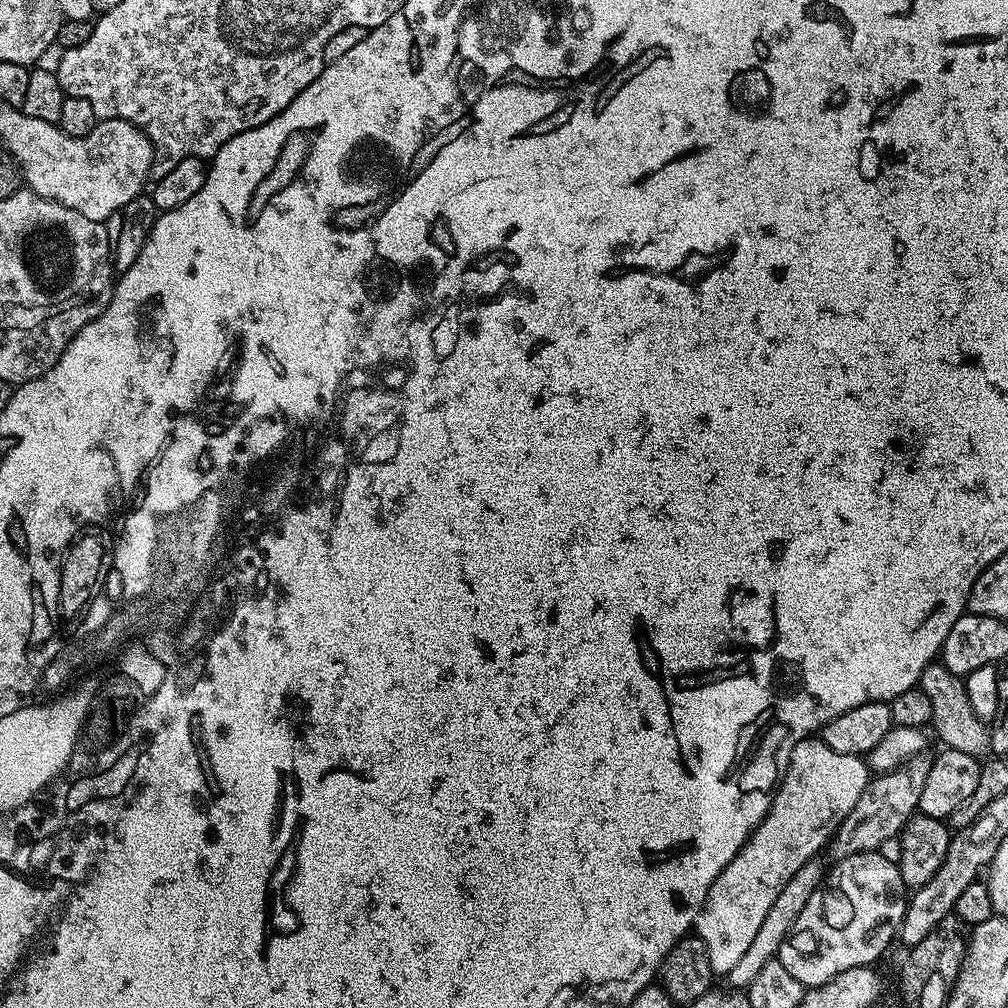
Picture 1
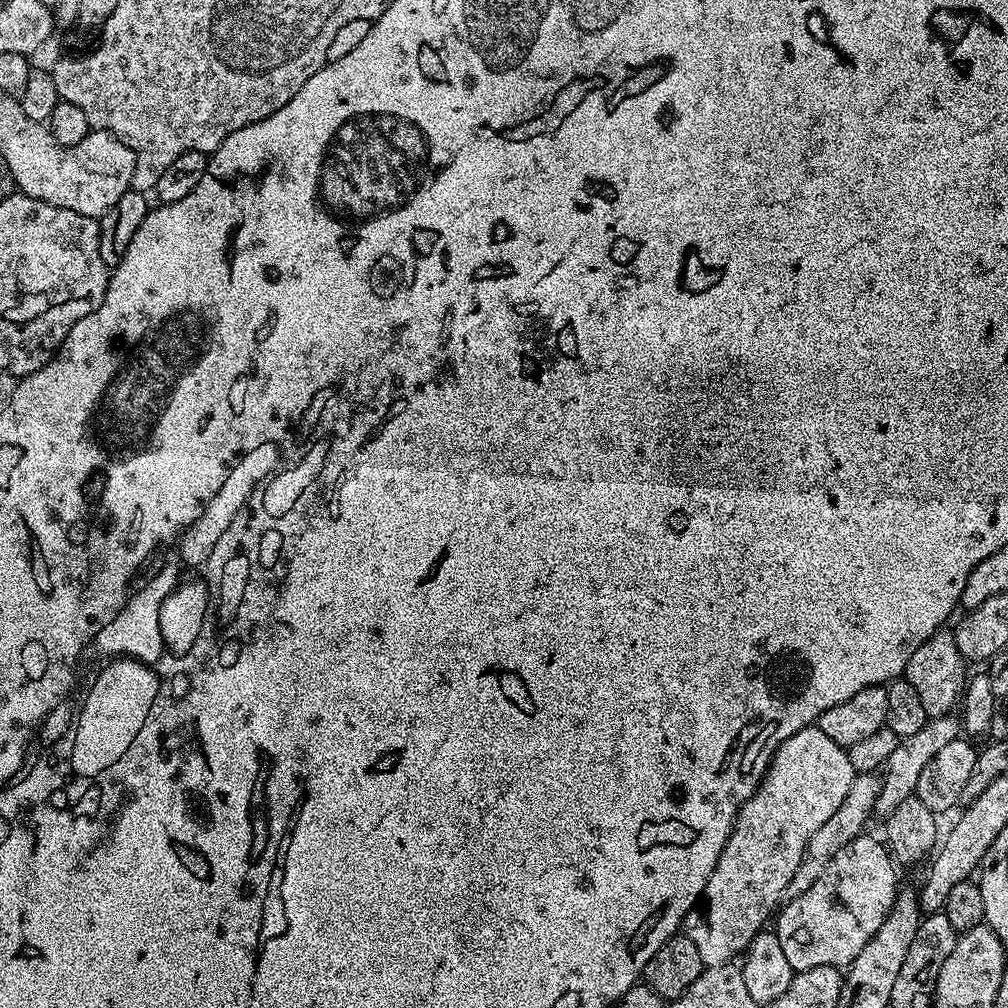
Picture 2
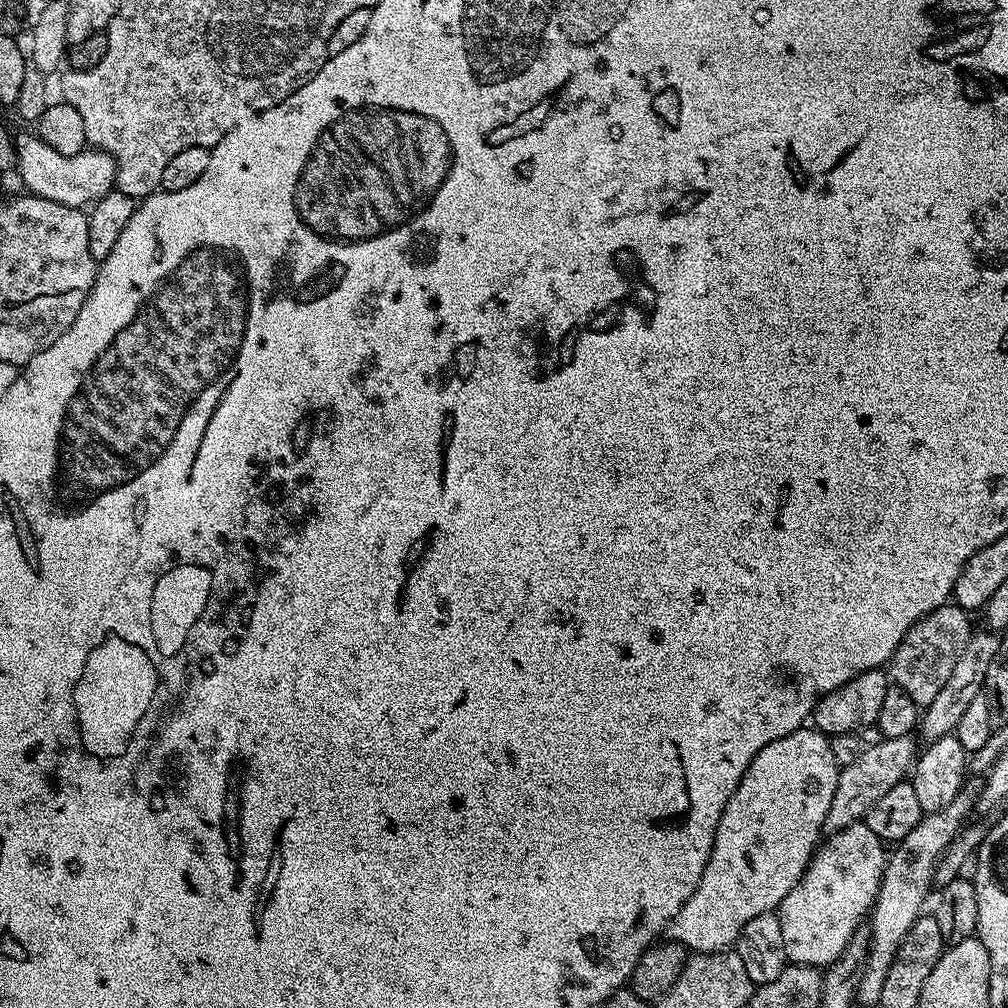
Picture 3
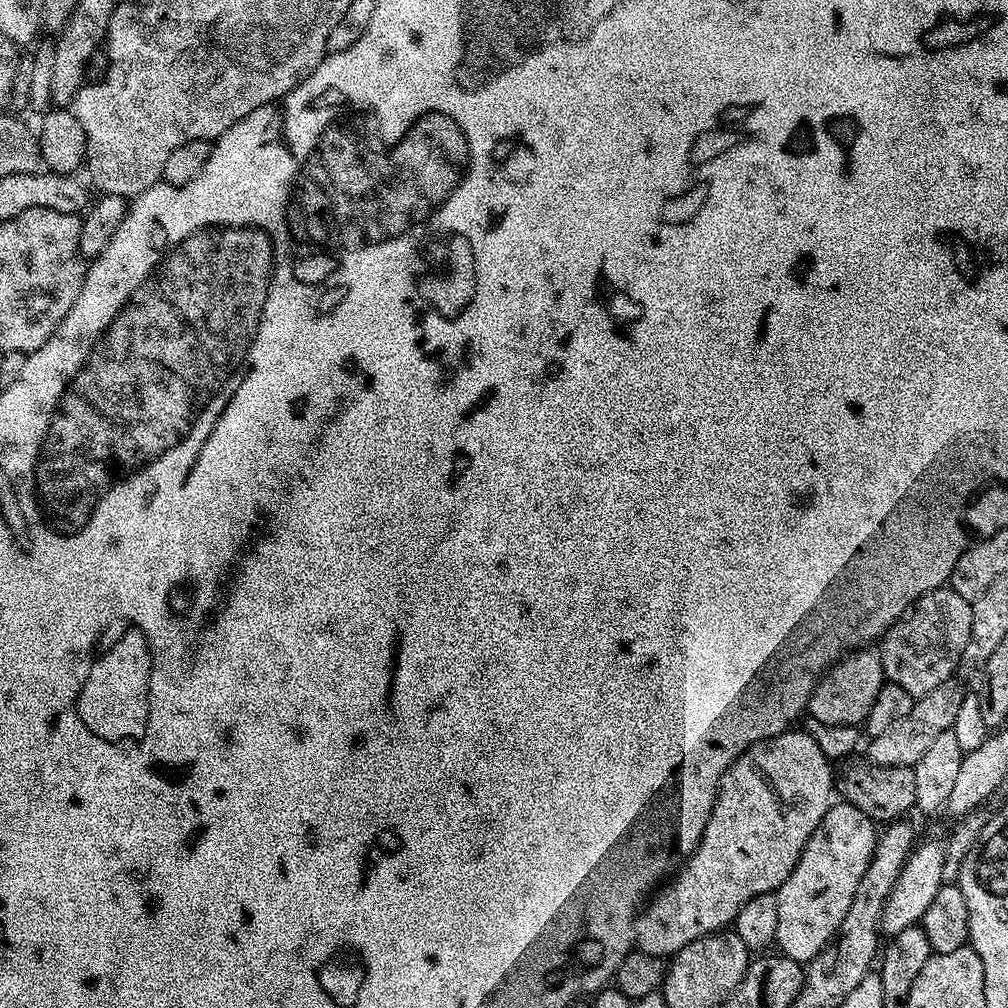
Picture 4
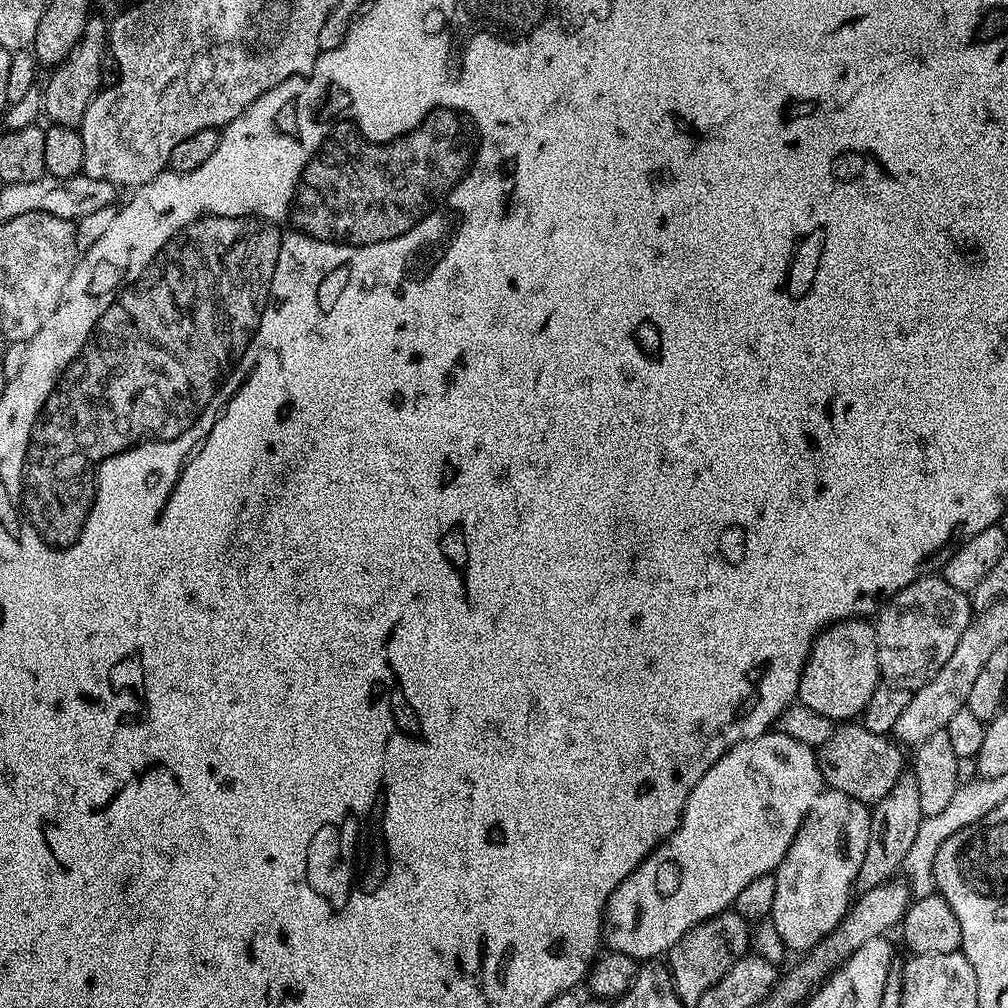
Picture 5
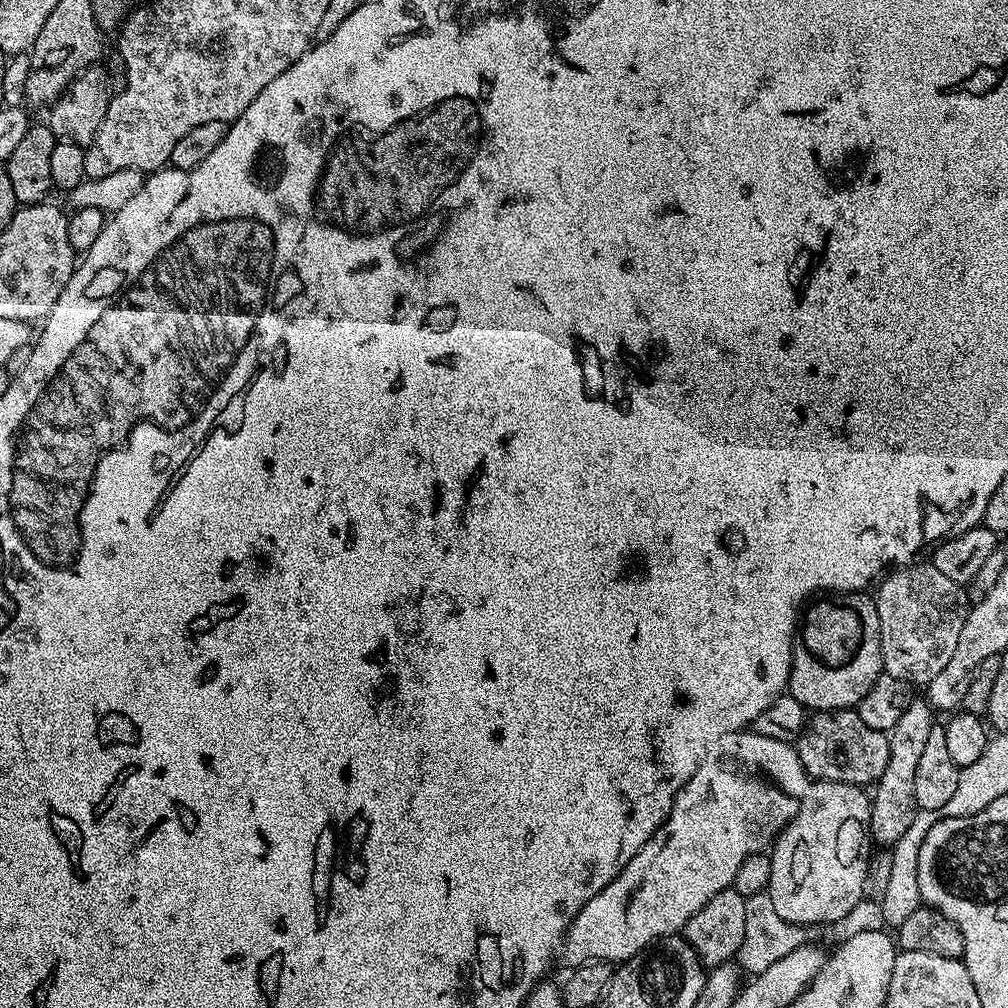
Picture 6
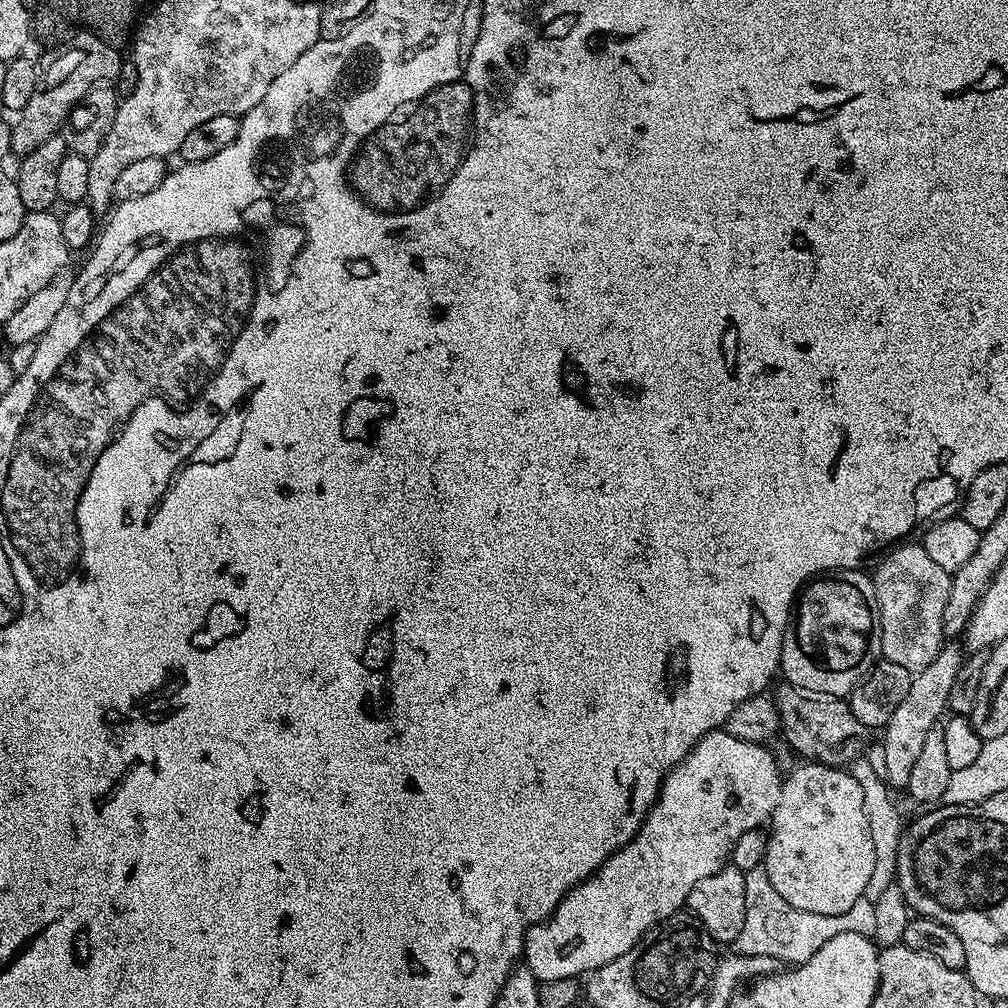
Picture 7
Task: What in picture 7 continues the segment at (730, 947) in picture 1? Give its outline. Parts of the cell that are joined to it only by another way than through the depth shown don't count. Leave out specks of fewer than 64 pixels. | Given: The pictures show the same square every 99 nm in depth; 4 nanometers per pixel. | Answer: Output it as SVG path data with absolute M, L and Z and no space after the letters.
M723 730L707 732L693 746L690 754L686 754L684 761L678 767L672 769L666 779L664 779L664 784L660 787L660 797L658 797L655 804L648 811L647 818L642 822L638 834L634 834L632 841L626 846L619 848L596 871L596 875L588 877L588 879L577 884L576 887L566 893L562 898L562 902L558 902L558 906L552 911L552 915L547 920L542 921L540 924L532 925L528 933L524 935L522 960L526 967L536 975L537 980L543 982L545 980L557 980L558 978L570 978L571 976L580 978L585 974L591 974L597 968L601 968L606 962L614 962L614 958L626 954L626 950L633 948L655 924L660 924L666 918L673 916L675 912L681 911L688 903L690 890L694 890L694 886L698 886L698 882L702 882L702 878L710 878L717 870L729 863L732 851L734 850L734 842L738 842L738 838L742 838L742 834L746 834L746 830L764 828L771 821L772 811L780 797L782 771L780 772L775 758L767 752L768 750L765 745L742 742L742 738L734 738L734 734Z

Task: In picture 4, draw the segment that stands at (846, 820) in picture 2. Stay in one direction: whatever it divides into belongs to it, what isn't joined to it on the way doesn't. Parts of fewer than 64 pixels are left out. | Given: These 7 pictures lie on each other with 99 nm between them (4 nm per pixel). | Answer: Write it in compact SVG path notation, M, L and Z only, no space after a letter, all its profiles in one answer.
M955 679L947 680L942 686L930 690L930 694L913 699L910 714L900 719L886 734L878 734L867 741L868 756L871 763L879 768L890 766L906 766L911 768L926 754L932 743L938 739L938 734L952 731L954 717L958 715L958 706L962 706L966 692L956 685Z

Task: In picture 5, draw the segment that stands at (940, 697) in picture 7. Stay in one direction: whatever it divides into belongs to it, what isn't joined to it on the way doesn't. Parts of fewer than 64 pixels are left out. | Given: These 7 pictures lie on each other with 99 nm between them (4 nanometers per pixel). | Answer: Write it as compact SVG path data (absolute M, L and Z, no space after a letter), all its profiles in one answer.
M911 774L900 776L894 790L890 790L886 798L876 803L871 813L870 842L866 842L866 855L862 858L862 866L858 866L856 875L855 887L861 893L874 890L874 886L889 883L903 869L906 854L910 846L914 846L918 826L924 819L922 806L918 802L918 782L915 776Z

